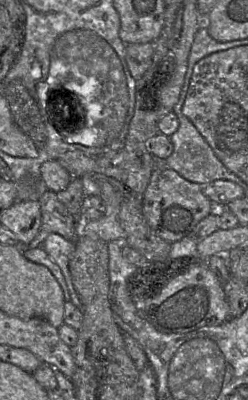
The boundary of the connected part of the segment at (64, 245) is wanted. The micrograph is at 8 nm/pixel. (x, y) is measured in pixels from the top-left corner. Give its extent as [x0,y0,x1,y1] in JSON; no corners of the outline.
[41,233,83,312]

